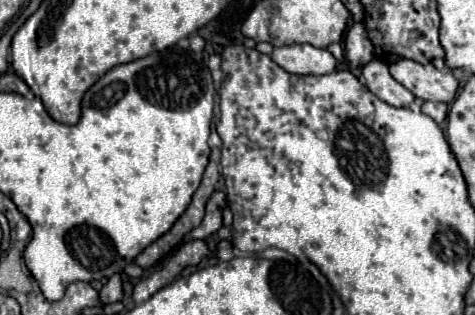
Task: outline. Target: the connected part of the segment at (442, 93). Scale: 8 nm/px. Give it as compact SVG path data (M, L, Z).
M399 60L389 64L393 78L411 90L421 100L449 104L457 96L459 82L453 72L437 70L433 64L419 64L413 60Z

